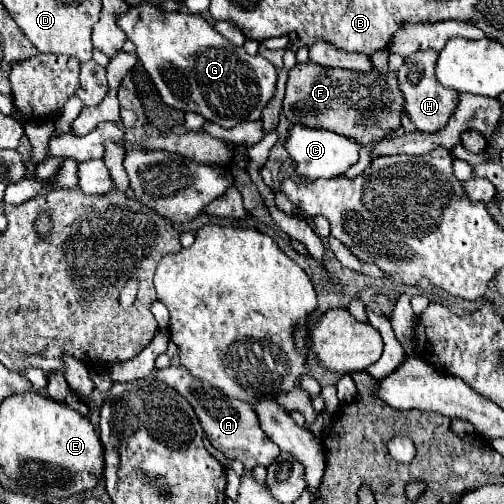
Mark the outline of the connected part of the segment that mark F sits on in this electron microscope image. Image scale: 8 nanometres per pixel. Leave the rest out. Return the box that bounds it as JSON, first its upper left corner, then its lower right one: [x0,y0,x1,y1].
[284,62,404,144]

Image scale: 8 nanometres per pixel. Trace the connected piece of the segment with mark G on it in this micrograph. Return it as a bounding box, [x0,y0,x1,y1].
[116,4,276,128]

